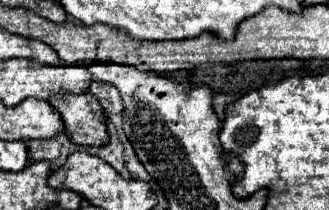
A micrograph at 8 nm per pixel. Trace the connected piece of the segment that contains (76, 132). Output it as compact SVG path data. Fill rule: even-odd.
M54 94L48 102L60 112L64 132L74 144L104 146L108 142L106 116L98 100L88 94Z

